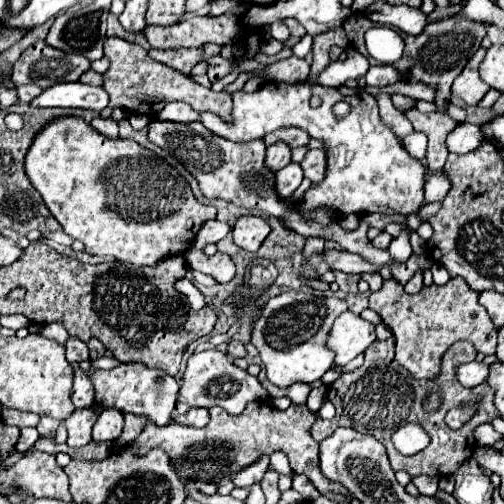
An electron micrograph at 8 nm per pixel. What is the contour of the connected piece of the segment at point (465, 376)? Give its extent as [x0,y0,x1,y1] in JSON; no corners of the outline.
[457,362,491,388]

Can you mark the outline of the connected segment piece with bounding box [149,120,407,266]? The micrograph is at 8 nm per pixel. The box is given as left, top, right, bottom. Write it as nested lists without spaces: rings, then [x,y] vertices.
[[[151,120],[149,124],[149,140],[161,148],[165,148],[171,156],[175,156],[199,182],[199,188],[203,196],[209,200],[225,200],[233,202],[235,206],[243,208],[257,208],[265,210],[275,218],[283,218],[285,224],[295,230],[297,234],[305,238],[325,238],[331,242],[337,242],[341,250],[345,252],[355,252],[363,256],[365,260],[373,264],[393,264],[391,256],[387,250],[375,250],[375,246],[367,240],[367,231],[370,227],[384,229],[389,222],[405,222],[407,216],[404,215],[383,215],[379,213],[367,214],[361,218],[359,228],[349,232],[341,228],[337,222],[329,226],[321,226],[317,222],[307,222],[303,220],[297,212],[289,208],[287,202],[279,200],[275,192],[275,174],[265,168],[265,142],[263,140],[249,140],[249,142],[231,142],[221,136],[215,136],[211,130],[203,128],[201,122],[189,122],[189,124],[177,124],[177,122],[163,122],[163,120]]]

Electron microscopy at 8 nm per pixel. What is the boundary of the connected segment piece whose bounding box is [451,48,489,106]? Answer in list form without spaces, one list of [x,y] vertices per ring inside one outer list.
[[[479,48],[473,58],[467,62],[467,66],[463,68],[463,72],[455,78],[453,82],[453,94],[455,96],[461,96],[467,104],[475,106],[481,102],[481,98],[487,94],[489,90],[489,84],[485,84],[481,78],[479,78],[479,62],[485,58],[485,48]]]

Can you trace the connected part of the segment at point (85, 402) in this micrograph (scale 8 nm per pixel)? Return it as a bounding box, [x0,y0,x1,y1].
[73,368,95,408]

